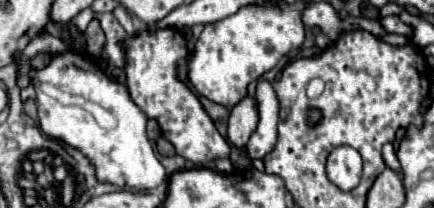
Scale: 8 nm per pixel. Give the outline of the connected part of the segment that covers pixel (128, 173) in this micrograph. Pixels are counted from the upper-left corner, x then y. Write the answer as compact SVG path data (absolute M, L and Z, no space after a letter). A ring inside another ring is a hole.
M73 51L57 55L45 69L29 71L37 91L39 127L47 137L59 139L69 147L79 149L95 167L99 183L111 183L121 189L149 191L161 185L167 177L159 163L153 145L147 137L147 115L135 105L129 89L111 81L91 59ZM71 97L81 97L111 113L111 121L95 121L95 117L79 105L67 103Z

